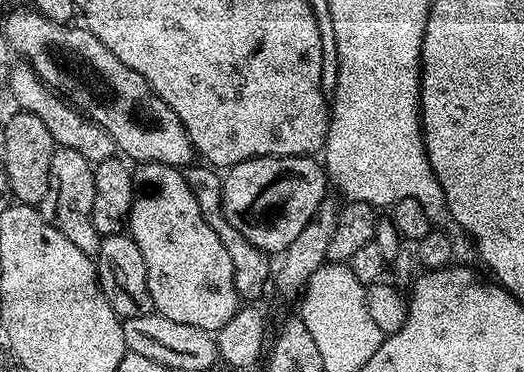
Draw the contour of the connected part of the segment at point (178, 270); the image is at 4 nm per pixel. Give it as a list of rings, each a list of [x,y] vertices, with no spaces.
[[[148,161],[133,170],[134,202],[128,232],[148,267],[148,291],[160,317],[216,331],[236,315],[240,298],[236,291],[232,259],[220,243],[220,235],[202,218],[200,203],[181,168]]]

